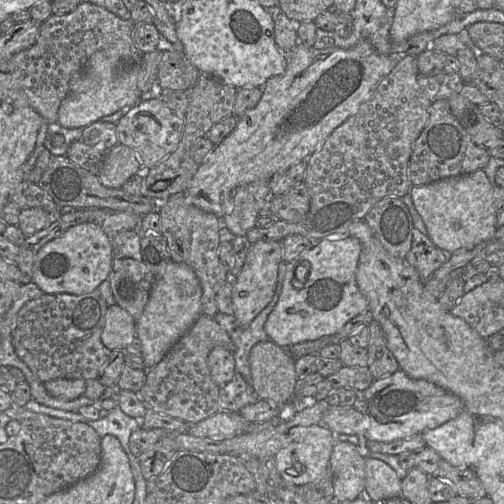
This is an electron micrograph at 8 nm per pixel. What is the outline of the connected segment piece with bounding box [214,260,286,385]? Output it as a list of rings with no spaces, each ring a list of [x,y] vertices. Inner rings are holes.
[[[282,260],[278,267],[276,288],[271,302],[247,327],[240,326],[236,321],[235,315],[227,315],[218,311],[214,316],[214,319],[228,333],[234,343],[236,372],[240,373],[251,385],[252,376],[250,367],[250,353],[256,344],[269,340],[269,337],[265,332],[265,323],[269,314],[273,311],[278,302],[285,275],[286,263]]]

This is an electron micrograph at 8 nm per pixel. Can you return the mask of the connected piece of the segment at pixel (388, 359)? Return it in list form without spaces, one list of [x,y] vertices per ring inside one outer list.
[[[373,320],[368,326],[370,329],[369,344],[366,348],[368,370],[374,379],[387,377],[399,370],[400,366],[387,346],[384,332],[379,323]]]

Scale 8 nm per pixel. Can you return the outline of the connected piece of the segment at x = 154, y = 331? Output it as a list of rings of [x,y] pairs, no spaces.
[[[170,261],[163,273],[157,275],[148,303],[136,321],[136,336],[142,343],[142,357],[146,370],[155,367],[199,318],[202,314],[201,297],[202,287],[200,281],[193,269],[187,264]]]

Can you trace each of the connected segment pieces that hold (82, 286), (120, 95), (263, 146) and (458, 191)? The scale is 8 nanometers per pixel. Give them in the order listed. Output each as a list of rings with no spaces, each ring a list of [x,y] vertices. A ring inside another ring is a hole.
[[[96,222],[74,225],[46,243],[35,256],[34,282],[45,294],[82,295],[98,289],[108,279],[113,261],[111,237]]]
[[[105,51],[95,52],[87,61],[81,74],[72,78],[67,96],[58,110],[58,123],[65,128],[85,128],[118,110],[137,104],[141,93],[137,86],[137,66],[120,70],[112,67]]]
[[[361,41],[348,49],[338,47],[316,49],[298,42],[293,52],[286,54],[286,57],[285,72],[270,78],[264,84],[258,104],[238,117],[235,129],[199,164],[185,191],[189,203],[215,214],[220,219],[229,214],[237,188],[260,180],[270,180],[291,166],[308,160],[322,148],[337,127],[358,112],[361,105],[371,97],[379,82],[401,59],[378,53],[369,41]]]
[[[484,170],[413,186],[409,194],[426,226],[428,237],[448,253],[472,249],[491,238],[498,229],[493,188]]]

